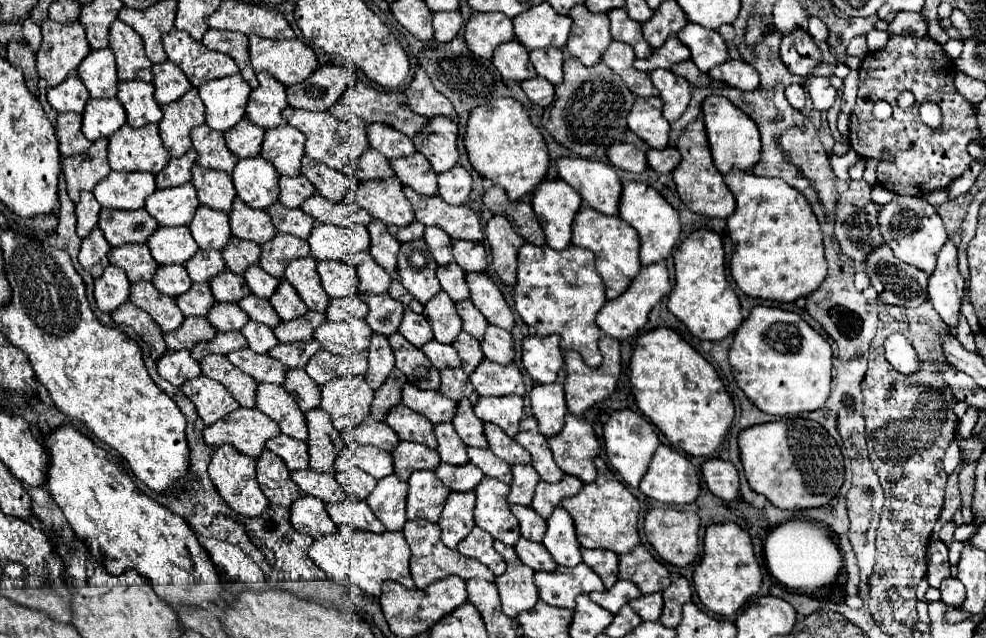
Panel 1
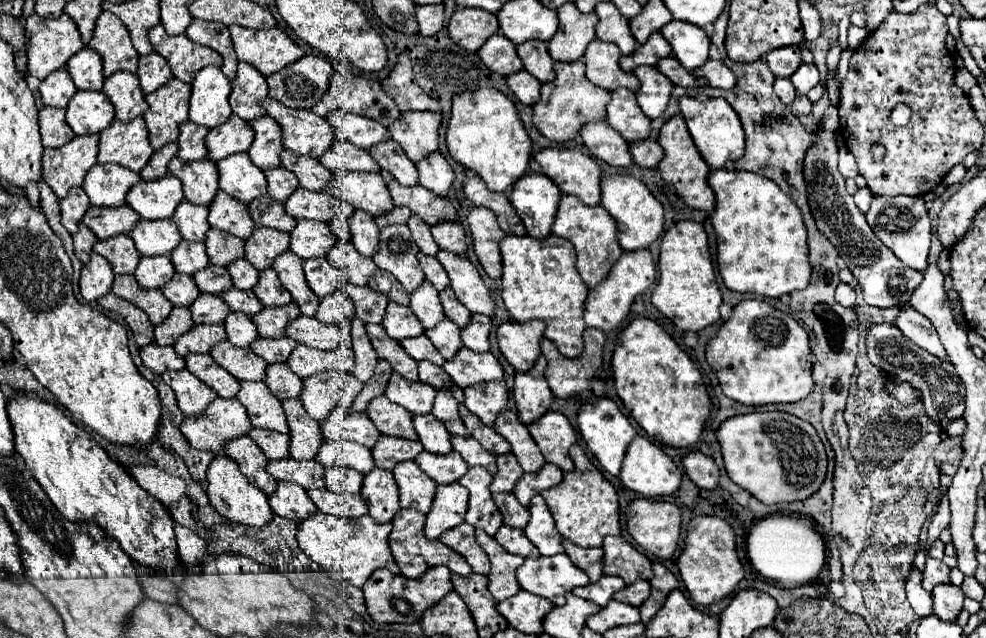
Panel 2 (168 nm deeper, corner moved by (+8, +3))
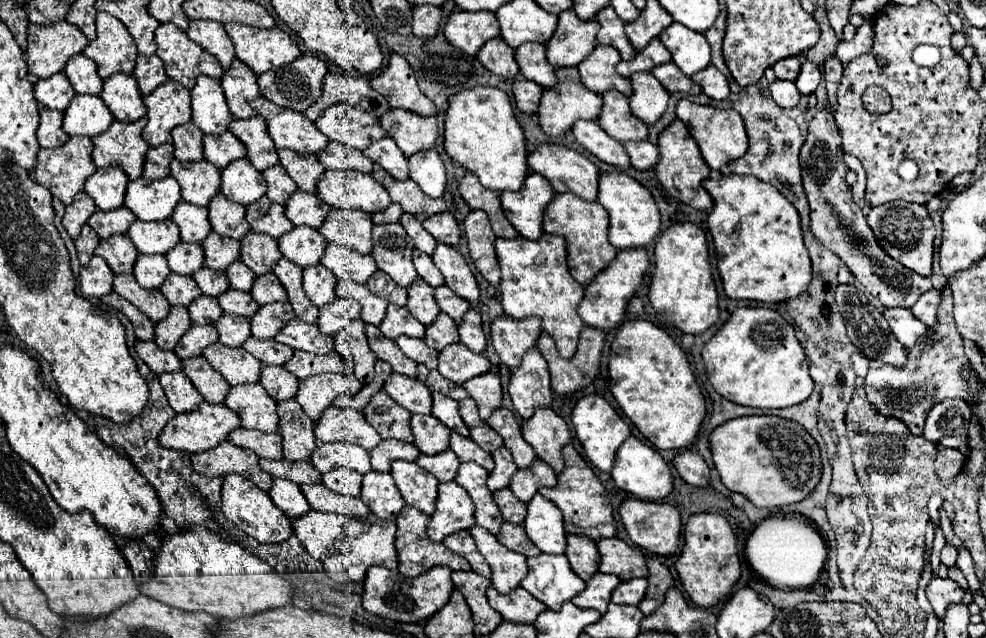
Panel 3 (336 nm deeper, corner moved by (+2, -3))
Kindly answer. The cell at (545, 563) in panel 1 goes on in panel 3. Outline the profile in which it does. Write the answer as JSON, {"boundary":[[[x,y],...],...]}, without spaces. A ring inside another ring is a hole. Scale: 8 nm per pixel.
{"boundary":[[[504,522],[502,524],[502,530],[498,532],[498,542],[502,542],[506,548],[514,550],[514,552],[520,552],[524,554],[526,558],[532,558],[532,556],[538,556],[540,550],[532,544],[532,540],[526,536],[524,532],[524,526],[518,526],[518,524],[508,524]]]}

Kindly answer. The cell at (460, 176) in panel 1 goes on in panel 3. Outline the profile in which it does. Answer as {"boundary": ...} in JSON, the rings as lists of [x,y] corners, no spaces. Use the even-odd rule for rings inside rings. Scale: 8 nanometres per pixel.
{"boundary":[[[436,150],[418,152],[416,156],[408,158],[410,164],[410,178],[430,196],[442,198],[446,190],[446,166]]]}

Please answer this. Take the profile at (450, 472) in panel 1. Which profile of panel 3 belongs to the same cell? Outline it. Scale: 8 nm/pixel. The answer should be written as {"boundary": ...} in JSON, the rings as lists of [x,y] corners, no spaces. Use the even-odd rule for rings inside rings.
{"boundary":[[[452,450],[434,454],[434,456],[422,454],[422,456],[418,456],[416,464],[422,466],[424,470],[428,470],[430,474],[434,474],[438,478],[438,482],[452,482],[460,468],[460,460]]]}

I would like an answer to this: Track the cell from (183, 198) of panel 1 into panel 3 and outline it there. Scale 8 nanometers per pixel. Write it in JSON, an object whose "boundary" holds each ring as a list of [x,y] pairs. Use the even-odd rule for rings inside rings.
{"boundary":[[[172,176],[154,182],[148,178],[138,178],[128,184],[124,206],[144,222],[162,222],[172,216],[180,200],[180,184]]]}

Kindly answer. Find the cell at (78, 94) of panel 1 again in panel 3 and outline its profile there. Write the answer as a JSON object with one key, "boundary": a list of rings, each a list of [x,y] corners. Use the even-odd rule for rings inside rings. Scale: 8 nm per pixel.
{"boundary":[[[60,72],[46,80],[38,80],[34,86],[34,94],[36,94],[36,100],[40,104],[44,104],[46,108],[64,112],[76,92],[74,92],[68,76],[64,72]]]}

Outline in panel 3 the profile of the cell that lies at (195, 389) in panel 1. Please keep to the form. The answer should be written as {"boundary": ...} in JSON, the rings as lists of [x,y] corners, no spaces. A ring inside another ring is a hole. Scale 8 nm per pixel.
{"boundary":[[[166,372],[160,376],[160,384],[164,386],[168,404],[176,412],[194,412],[194,408],[198,408],[204,402],[204,398],[186,378],[184,372]]]}

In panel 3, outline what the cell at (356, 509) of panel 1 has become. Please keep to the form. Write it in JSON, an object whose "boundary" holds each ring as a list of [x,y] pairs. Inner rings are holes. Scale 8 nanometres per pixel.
{"boundary":[[[306,484],[302,486],[302,492],[306,500],[310,502],[312,510],[320,512],[334,512],[334,514],[344,514],[344,516],[356,516],[364,518],[370,514],[370,508],[360,500],[352,496],[342,496],[332,490],[328,490],[324,484]]]}

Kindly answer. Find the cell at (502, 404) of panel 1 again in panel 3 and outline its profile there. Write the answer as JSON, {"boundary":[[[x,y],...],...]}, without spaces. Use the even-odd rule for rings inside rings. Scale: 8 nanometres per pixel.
{"boundary":[[[490,372],[488,376],[476,376],[476,380],[468,380],[464,388],[478,404],[482,420],[488,420],[492,412],[502,406],[502,384],[494,372]]]}

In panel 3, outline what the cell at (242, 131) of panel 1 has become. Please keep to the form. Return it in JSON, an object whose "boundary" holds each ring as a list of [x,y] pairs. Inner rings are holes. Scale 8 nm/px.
{"boundary":[[[224,132],[220,136],[204,136],[204,158],[222,170],[232,160],[246,158],[246,148],[232,132]]]}

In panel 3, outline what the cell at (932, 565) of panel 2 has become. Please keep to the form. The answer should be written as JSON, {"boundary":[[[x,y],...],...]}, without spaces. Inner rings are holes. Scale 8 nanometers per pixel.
{"boundary":[[[938,574],[932,576],[932,580],[926,586],[926,596],[936,612],[936,616],[942,620],[946,606],[952,602],[962,602],[964,590],[950,578],[940,578]]]}

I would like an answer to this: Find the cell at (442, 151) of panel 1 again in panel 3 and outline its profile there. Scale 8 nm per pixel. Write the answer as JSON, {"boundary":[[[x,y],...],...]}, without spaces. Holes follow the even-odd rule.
{"boundary":[[[392,110],[388,116],[380,118],[386,134],[398,144],[404,156],[412,156],[416,152],[424,152],[434,148],[438,138],[438,120],[436,116],[424,118],[414,112]]]}

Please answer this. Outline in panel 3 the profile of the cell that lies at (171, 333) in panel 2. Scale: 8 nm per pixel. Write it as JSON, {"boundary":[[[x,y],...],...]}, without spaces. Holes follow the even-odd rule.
{"boundary":[[[172,306],[170,314],[164,322],[156,324],[156,338],[154,342],[162,350],[174,350],[178,340],[184,336],[184,332],[192,326],[188,310],[184,306]]]}

